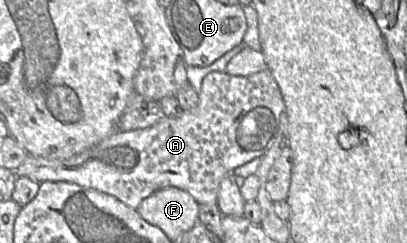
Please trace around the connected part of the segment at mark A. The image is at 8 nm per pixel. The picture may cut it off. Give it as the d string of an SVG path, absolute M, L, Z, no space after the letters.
M267 68L250 76L232 76L225 72L213 71L208 73L202 80L201 90L198 93L199 103L195 109L183 111L178 117L163 117L160 121L151 127L143 129L134 129L129 131L115 131L108 138L100 143L88 148L87 150L68 159L47 159L43 157L35 157L28 155L24 162L16 169L17 177L27 177L38 183L51 182L68 182L79 186L95 189L97 191L114 196L127 206L137 209L143 199L154 193L155 191L174 186L186 190L192 195L196 202L200 204L217 204L220 182L228 173L234 172L234 169L241 166L254 158L263 156L277 137L280 116L285 112L285 103L281 91Z

